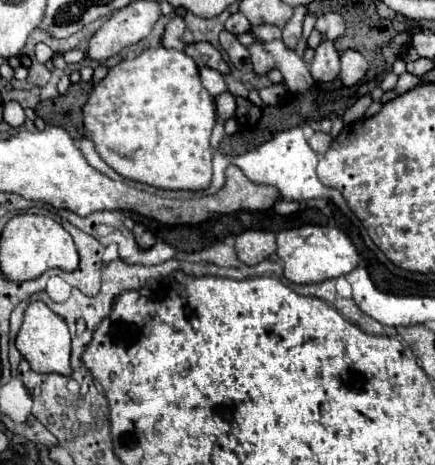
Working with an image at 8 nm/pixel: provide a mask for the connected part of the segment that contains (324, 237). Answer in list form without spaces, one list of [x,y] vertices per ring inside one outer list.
[[[303,225],[297,229],[287,229],[277,235],[277,255],[283,261],[285,279],[291,283],[323,283],[347,275],[359,263],[359,253],[351,239],[339,231],[321,225]]]

